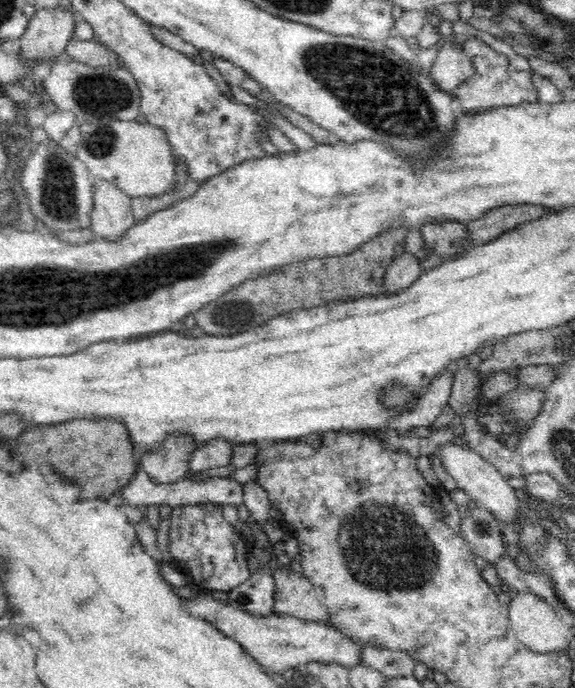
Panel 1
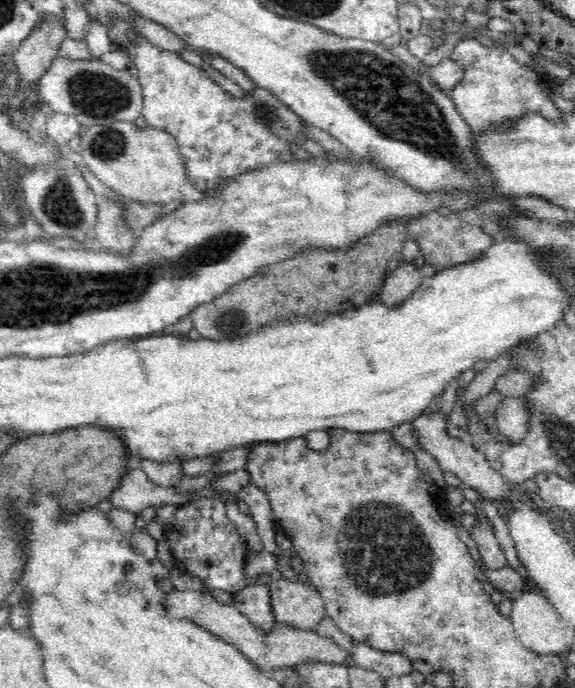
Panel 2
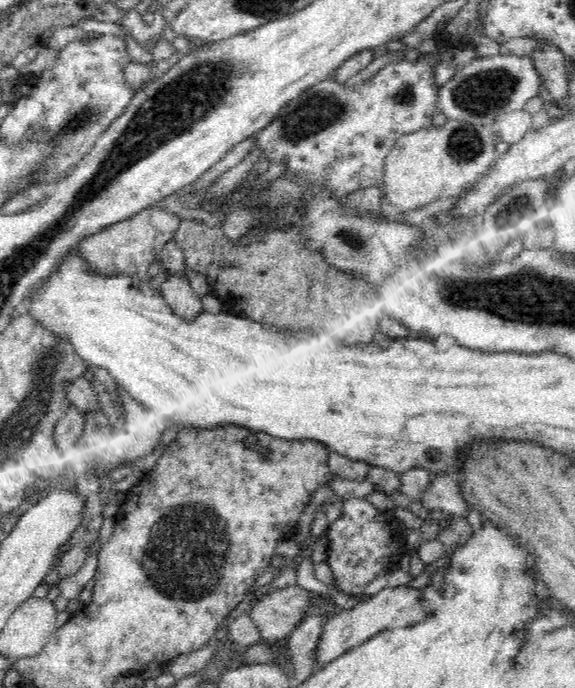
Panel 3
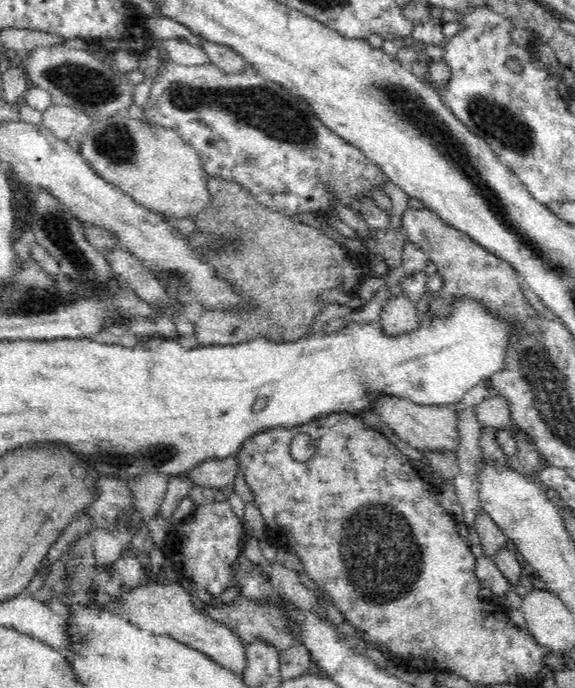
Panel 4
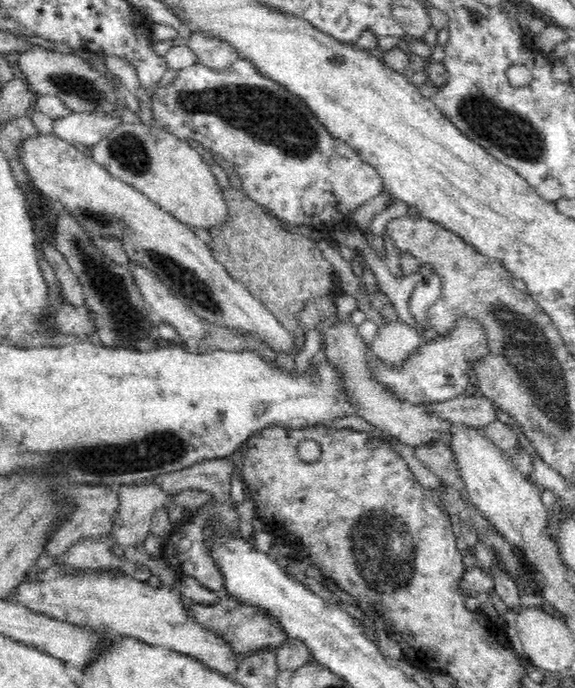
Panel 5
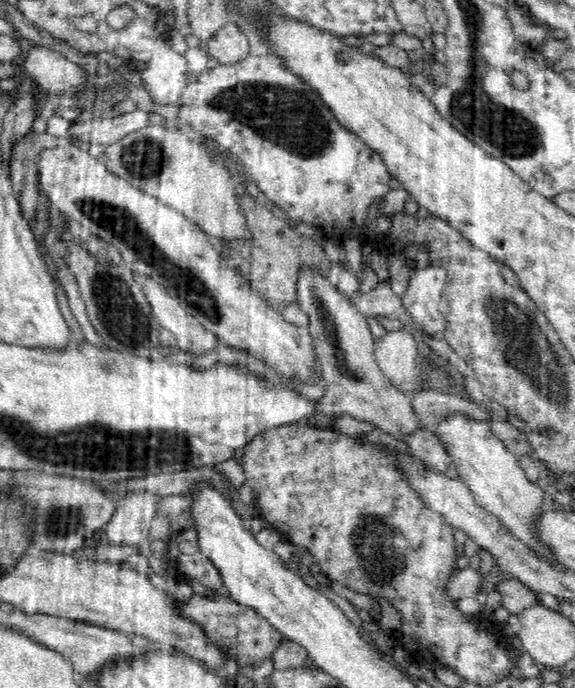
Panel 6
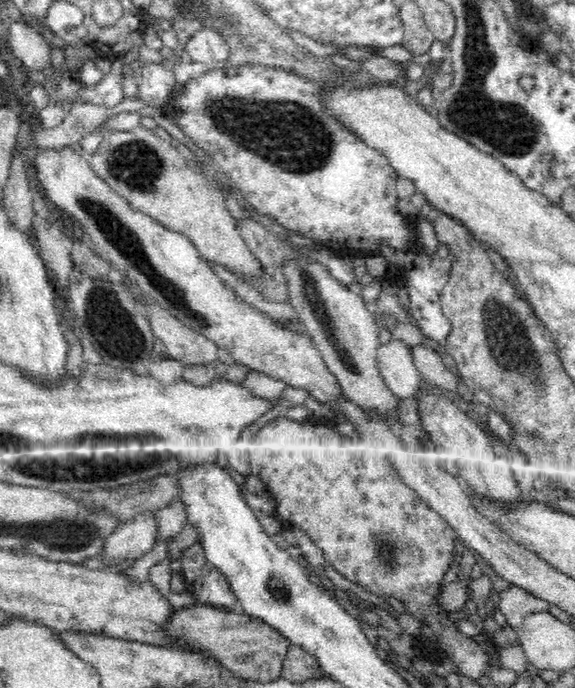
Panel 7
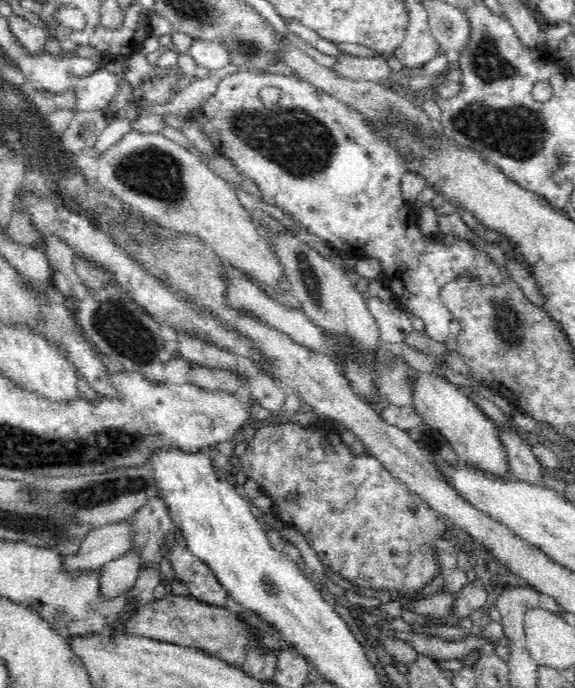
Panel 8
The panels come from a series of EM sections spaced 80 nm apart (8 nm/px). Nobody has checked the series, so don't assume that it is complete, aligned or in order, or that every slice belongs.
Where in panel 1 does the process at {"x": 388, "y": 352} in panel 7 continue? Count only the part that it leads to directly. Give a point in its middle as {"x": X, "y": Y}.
{"x": 406, "y": 269}

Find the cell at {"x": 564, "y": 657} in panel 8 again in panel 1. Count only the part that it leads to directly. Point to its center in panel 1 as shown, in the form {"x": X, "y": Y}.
{"x": 536, "y": 624}

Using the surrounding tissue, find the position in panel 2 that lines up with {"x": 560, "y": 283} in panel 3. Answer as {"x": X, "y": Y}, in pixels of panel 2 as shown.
{"x": 10, "y": 281}

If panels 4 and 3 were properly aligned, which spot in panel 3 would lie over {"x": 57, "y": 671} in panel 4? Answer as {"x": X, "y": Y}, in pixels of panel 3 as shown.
{"x": 517, "y": 673}

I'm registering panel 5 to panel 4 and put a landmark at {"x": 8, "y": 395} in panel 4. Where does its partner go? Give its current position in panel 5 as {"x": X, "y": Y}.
{"x": 14, "y": 402}

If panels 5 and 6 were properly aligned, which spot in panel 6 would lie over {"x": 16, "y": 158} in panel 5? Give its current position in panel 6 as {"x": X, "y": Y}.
{"x": 21, "y": 161}

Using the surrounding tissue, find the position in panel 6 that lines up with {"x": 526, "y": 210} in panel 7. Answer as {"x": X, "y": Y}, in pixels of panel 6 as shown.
{"x": 525, "y": 211}

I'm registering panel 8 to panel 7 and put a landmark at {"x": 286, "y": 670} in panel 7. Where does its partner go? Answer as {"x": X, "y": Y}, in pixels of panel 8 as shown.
{"x": 276, "y": 667}

